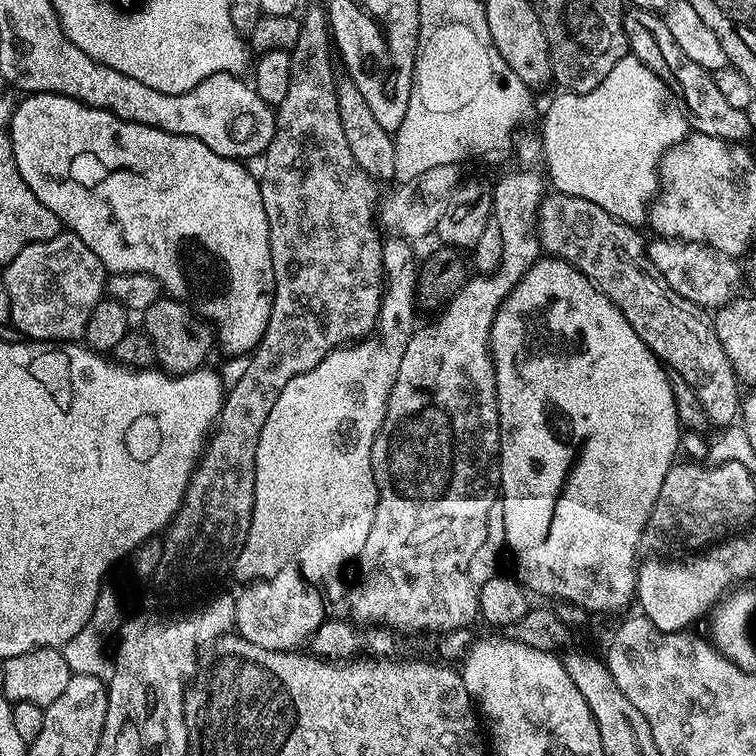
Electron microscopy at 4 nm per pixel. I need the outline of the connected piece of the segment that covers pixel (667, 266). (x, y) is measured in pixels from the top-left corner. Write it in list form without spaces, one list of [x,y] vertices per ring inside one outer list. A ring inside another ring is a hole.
[[[656,238],[653,244],[651,241],[647,245],[646,255],[653,269],[667,281],[669,288],[705,310],[715,310],[728,304],[741,291],[741,265],[739,268],[736,265],[739,263],[733,257],[714,250],[709,244],[699,244],[693,240]]]

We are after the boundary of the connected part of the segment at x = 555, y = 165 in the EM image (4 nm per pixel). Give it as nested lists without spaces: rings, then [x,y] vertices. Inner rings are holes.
[[[629,54],[618,61],[614,70],[610,70],[594,90],[564,90],[559,93],[561,96],[549,102],[544,112],[544,129],[538,140],[542,145],[542,164],[548,167],[551,187],[553,184],[557,193],[594,202],[623,224],[640,226],[648,220],[648,209],[660,190],[660,161],[669,148],[690,132],[690,120],[683,111],[667,112],[664,109],[669,85],[660,81],[656,70],[641,57]]]

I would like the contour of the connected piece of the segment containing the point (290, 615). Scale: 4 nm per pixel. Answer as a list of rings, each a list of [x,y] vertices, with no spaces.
[[[289,566],[277,574],[277,576],[270,576],[267,580],[249,583],[245,588],[248,589],[236,596],[235,631],[242,639],[254,642],[254,646],[262,646],[271,652],[291,652],[307,645],[311,641],[312,635],[325,622],[325,597],[322,595],[321,589],[317,585],[305,580],[295,567]]]

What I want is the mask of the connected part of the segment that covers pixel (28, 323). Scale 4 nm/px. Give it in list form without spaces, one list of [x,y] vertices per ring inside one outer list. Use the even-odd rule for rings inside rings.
[[[62,230],[46,242],[26,246],[9,264],[3,265],[2,278],[10,294],[10,324],[29,340],[76,342],[90,322],[90,314],[106,296],[106,269],[78,238],[75,232]]]

